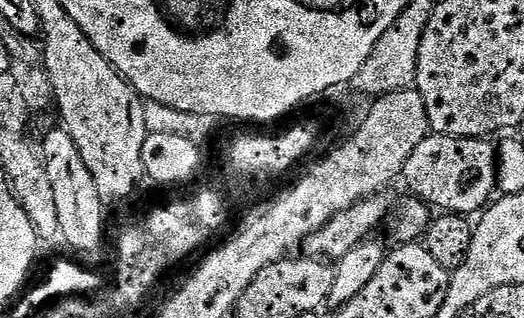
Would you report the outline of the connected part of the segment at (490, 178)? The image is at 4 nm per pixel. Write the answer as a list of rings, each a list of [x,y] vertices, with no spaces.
[[[429,134],[406,160],[403,179],[413,187],[411,193],[417,199],[440,208],[439,211],[467,216],[479,213],[488,206],[498,186],[498,152],[490,143],[482,138]]]

